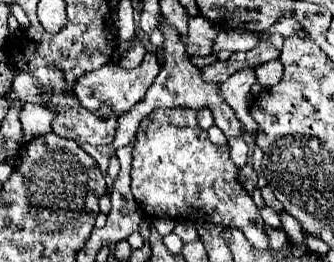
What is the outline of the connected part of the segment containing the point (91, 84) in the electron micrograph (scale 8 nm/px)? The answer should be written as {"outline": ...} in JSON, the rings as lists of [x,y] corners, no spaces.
{"outline":[[[145,52],[143,62],[137,68],[133,68],[133,70],[123,70],[117,64],[105,64],[103,68],[99,68],[99,70],[95,70],[91,74],[81,76],[75,82],[75,94],[77,94],[79,102],[81,102],[81,106],[83,108],[89,108],[91,112],[97,112],[101,104],[107,104],[109,102],[111,112],[115,116],[121,116],[127,110],[131,110],[131,106],[135,106],[137,102],[141,102],[145,98],[145,92],[149,90],[151,82],[159,74],[159,70],[161,70],[161,66],[157,62],[155,52]]]}

